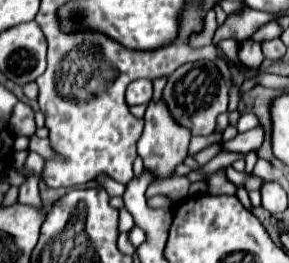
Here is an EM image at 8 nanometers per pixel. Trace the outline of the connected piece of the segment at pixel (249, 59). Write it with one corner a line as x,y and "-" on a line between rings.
244,40
238,44
238,60
244,64
244,66
250,66
250,68
258,68
264,60
262,56
262,50
260,50
260,44
258,42
252,42
252,40

